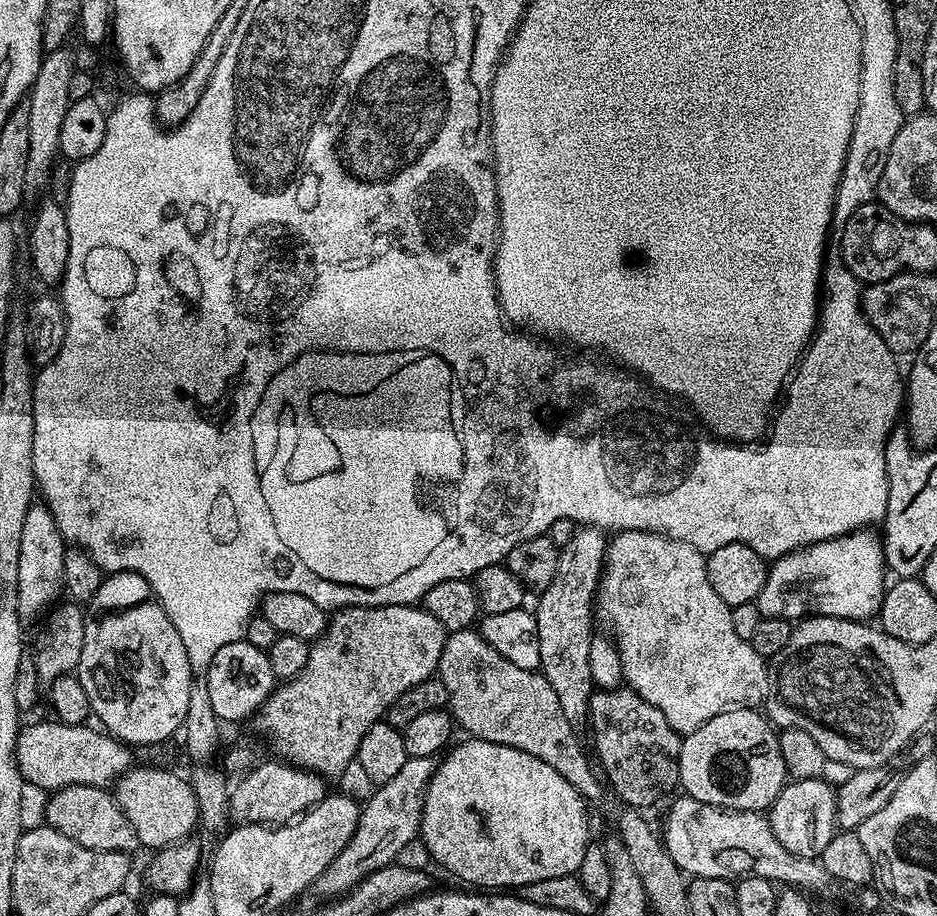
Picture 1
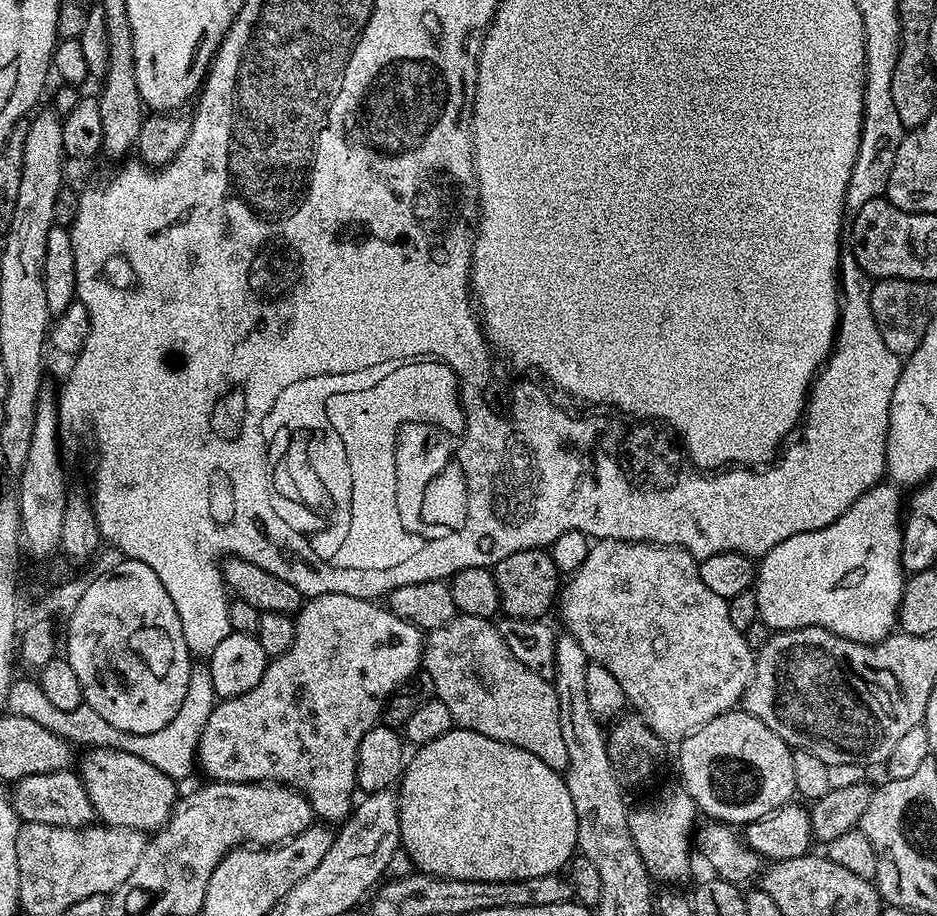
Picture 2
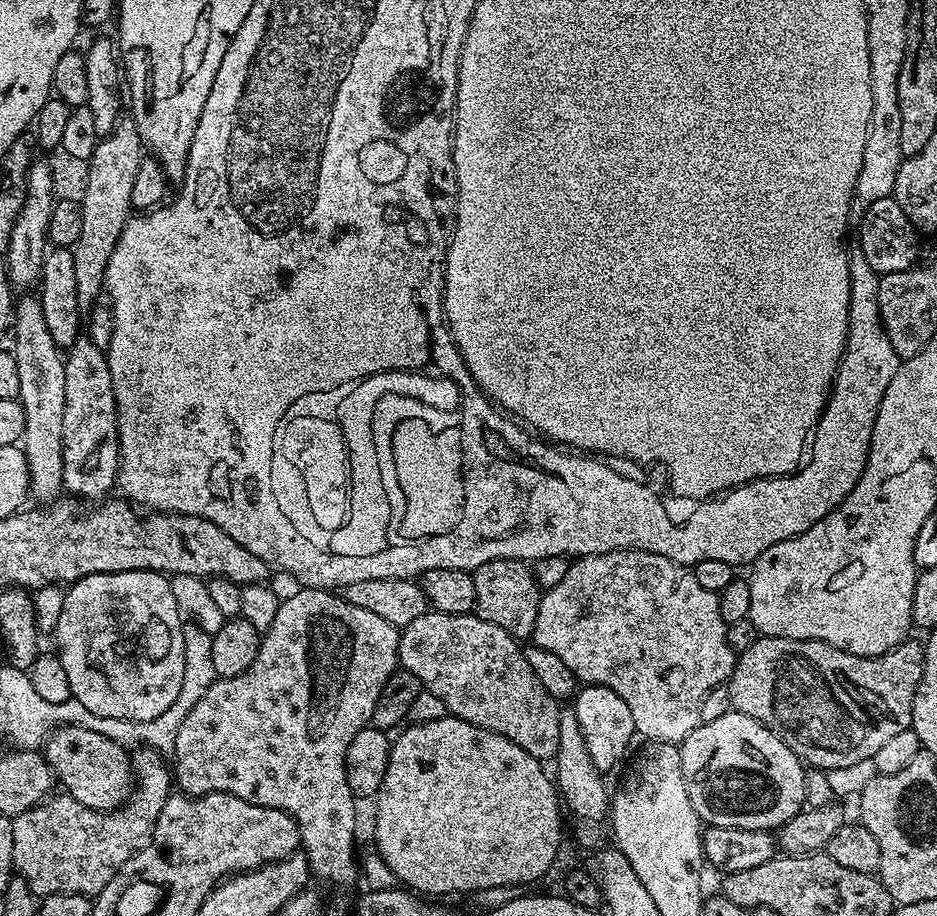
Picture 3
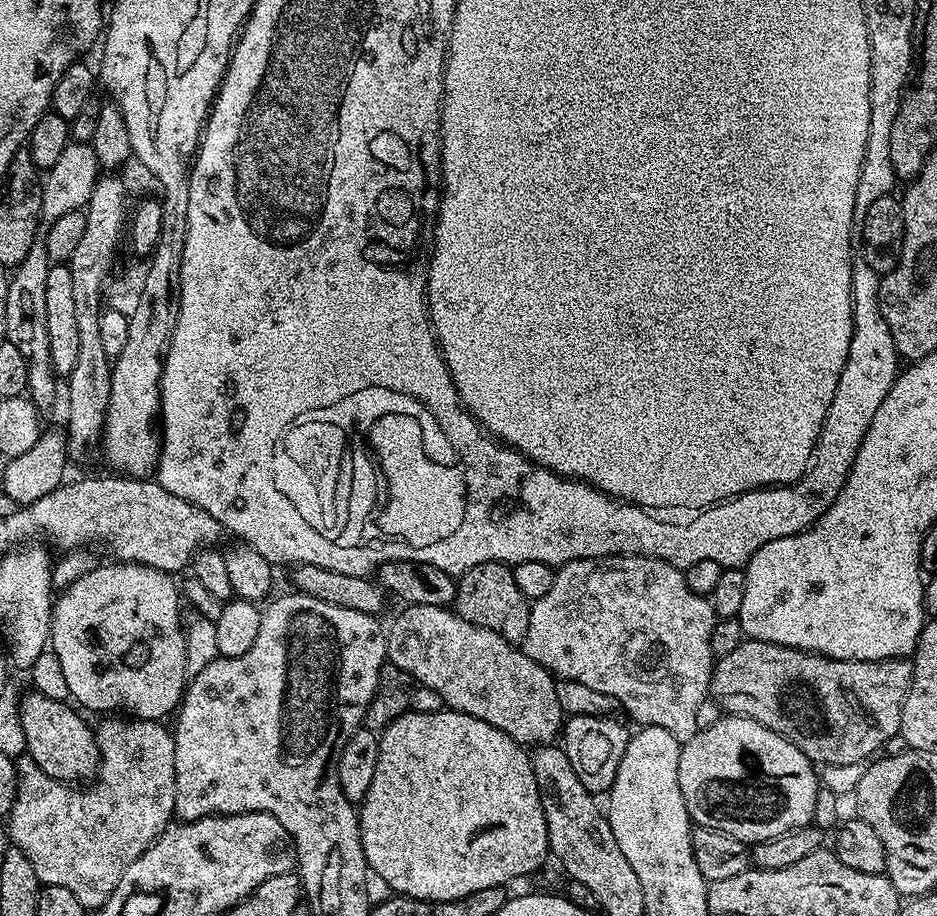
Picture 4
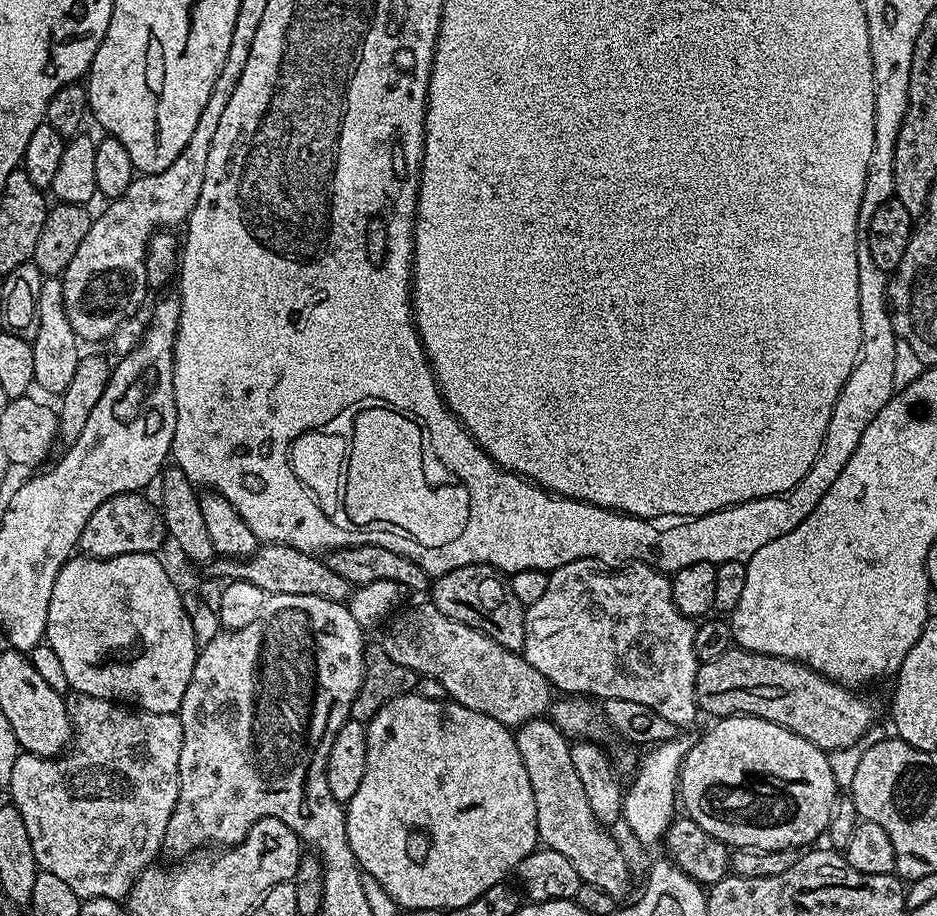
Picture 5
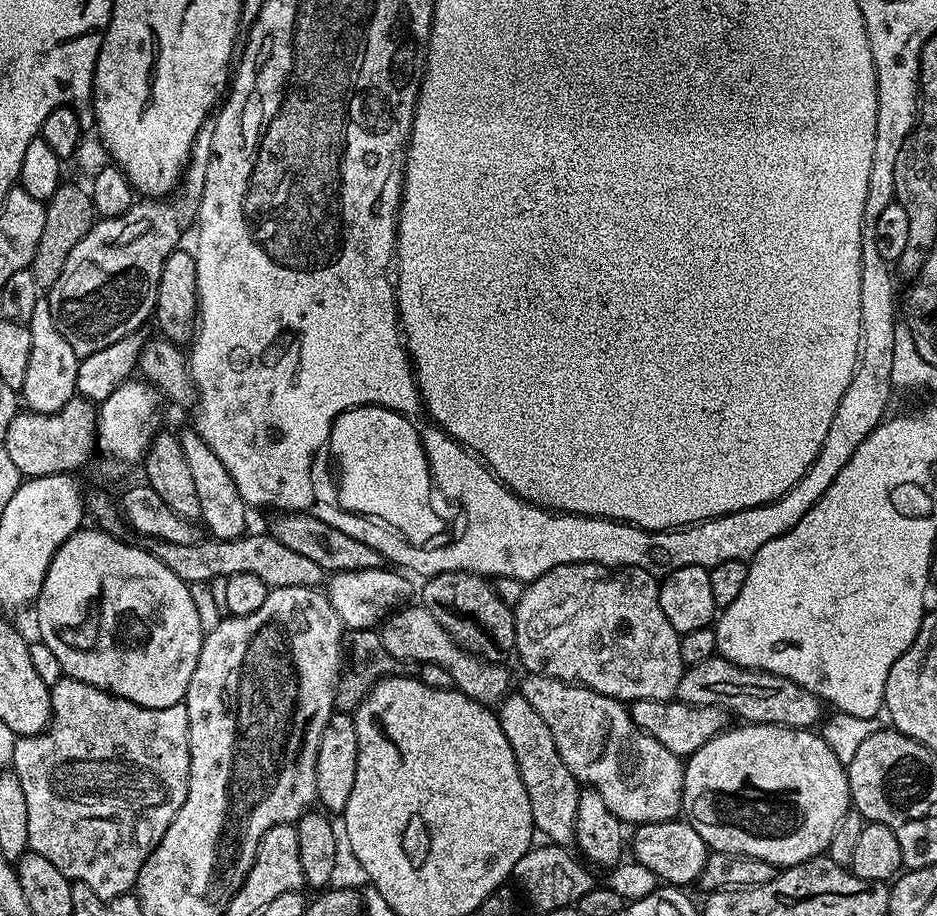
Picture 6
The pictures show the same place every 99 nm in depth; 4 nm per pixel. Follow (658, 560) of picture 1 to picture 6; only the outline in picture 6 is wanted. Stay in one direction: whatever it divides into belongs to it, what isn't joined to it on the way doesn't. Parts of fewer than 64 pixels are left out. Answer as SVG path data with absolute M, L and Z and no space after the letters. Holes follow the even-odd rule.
M563 564L546 574L542 574L525 587L521 600L514 607L516 617L516 650L522 663L528 667L529 673L537 676L550 676L559 680L566 680L569 684L579 684L585 688L593 688L616 700L631 702L634 700L672 700L678 690L678 682L684 673L685 664L682 662L680 649L681 633L670 626L670 618L662 614L660 605L660 585L657 577L652 576L644 568L629 566L627 568L610 568L607 564Z

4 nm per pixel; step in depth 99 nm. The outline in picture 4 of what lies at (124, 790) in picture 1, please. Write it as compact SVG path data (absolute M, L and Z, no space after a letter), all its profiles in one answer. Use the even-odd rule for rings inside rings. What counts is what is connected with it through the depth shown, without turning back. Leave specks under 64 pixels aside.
M28 690L25 696L23 693L20 701L22 734L26 734L27 756L55 780L91 781L100 764L100 751L96 745L93 725L88 725L71 703L46 698L46 694L40 694L35 690Z

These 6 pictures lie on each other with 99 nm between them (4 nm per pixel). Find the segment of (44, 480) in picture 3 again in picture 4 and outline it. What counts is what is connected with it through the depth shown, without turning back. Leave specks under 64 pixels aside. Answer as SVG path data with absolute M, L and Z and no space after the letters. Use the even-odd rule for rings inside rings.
M69 141L61 157L54 166L47 169L43 179L42 214L38 230L34 234L34 243L23 262L18 264L9 277L6 300L5 339L22 353L27 364L27 386L29 399L34 401L37 409L50 407L56 396L58 378L50 362L49 335L46 334L46 285L47 275L52 265L46 250L46 236L50 227L63 214L85 209L92 195L96 181L100 177L97 155L91 143L87 141Z

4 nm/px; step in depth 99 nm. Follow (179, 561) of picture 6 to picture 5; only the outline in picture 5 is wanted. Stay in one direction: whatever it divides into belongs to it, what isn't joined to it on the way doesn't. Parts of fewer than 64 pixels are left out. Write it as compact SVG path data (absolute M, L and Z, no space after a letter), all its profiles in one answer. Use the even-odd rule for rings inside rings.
M261 543L253 556L247 556L244 560L230 560L216 558L207 565L206 571L212 576L221 576L221 581L245 580L254 582L258 590L262 590L268 596L278 594L302 594L314 598L326 598L330 602L344 604L350 596L350 586L342 574L330 570L327 559L319 555L303 552L294 546L285 544Z

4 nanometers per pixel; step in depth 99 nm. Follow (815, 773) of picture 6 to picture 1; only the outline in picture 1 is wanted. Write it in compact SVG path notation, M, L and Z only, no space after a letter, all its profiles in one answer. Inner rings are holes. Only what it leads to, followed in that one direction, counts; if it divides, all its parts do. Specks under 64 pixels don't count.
M735 708L726 714L718 714L681 739L679 787L698 802L706 802L719 808L764 812L771 808L788 779L788 771L782 762L779 735L759 711Z

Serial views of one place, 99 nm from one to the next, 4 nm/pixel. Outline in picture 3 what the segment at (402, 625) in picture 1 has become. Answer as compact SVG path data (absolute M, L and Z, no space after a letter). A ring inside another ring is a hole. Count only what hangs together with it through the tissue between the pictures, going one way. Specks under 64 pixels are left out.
M301 587L300 592L293 596L284 596L278 606L278 615L274 618L274 626L260 638L258 658L250 662L248 669L237 676L222 676L202 694L198 706L186 714L186 722L182 722L176 739L176 768L174 764L174 784L183 795L205 796L211 792L229 792L251 804L280 808L288 812L290 818L300 831L300 848L305 856L311 871L316 872L328 884L336 888L348 888L358 880L358 856L356 860L356 804L357 797L350 790L350 782L346 782L346 750L350 750L350 742L354 742L354 734L358 730L369 727L374 706L378 702L378 694L382 694L382 686L390 678L390 674L397 671L400 659L400 629L390 626L390 622L370 614L370 610L361 610L359 606L350 606L350 602L343 600L339 594L323 588Z

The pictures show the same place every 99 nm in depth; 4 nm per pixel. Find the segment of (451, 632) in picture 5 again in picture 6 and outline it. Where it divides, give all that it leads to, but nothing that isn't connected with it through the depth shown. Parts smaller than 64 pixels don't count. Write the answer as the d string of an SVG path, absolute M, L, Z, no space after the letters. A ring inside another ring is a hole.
M404 606L393 611L378 628L382 646L386 646L386 650L397 662L408 659L420 664L442 665L450 674L453 685L480 704L496 706L509 695L508 672L503 663L495 664L468 652L457 644L455 638L444 629L442 622L430 614L430 610L423 606L410 607L412 606Z

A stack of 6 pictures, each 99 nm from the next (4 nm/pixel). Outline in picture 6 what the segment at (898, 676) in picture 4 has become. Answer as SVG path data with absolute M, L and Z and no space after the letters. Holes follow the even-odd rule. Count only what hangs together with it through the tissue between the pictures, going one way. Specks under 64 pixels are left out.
M719 654L706 658L706 662L687 665L678 682L676 696L686 704L714 704L729 713L737 712L738 715L744 716L740 718L754 724L780 724L784 728L811 729L819 725L822 720L822 715L820 716L822 701L814 694L810 694L810 690L798 686L798 682L790 682L790 678L773 672L760 672L757 668L743 668L734 662L725 660Z

